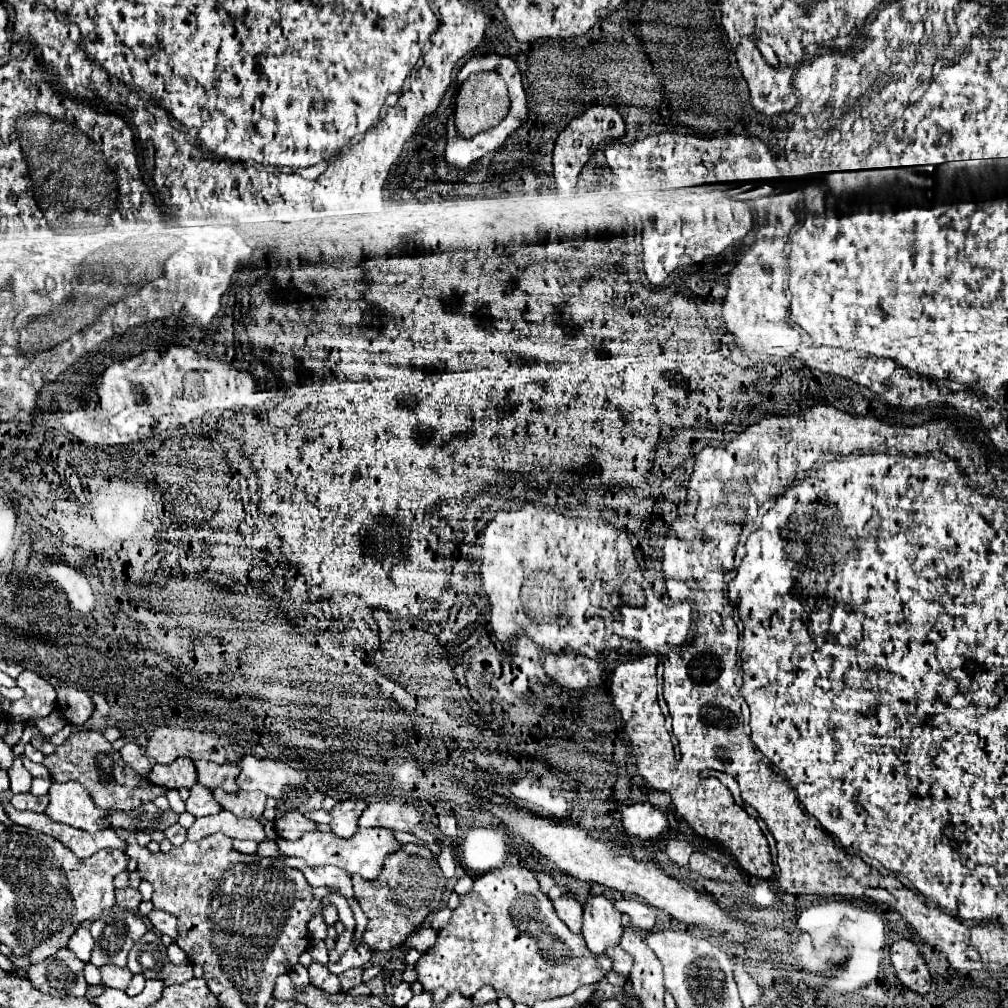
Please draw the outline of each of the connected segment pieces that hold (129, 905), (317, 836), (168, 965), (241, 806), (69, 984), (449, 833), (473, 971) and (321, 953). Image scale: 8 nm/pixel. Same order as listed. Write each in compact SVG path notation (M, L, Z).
M133 887L117 889L117 907L127 909L127 911L137 911L141 901L143 901L143 897L141 897L139 889L133 889Z
M359 827L357 833L351 839L341 839L333 833L321 833L321 831L311 831L305 833L301 839L297 841L287 841L287 839L279 839L277 841L279 851L291 857L301 857L305 859L307 865L319 867L319 865L335 865L341 867L345 871L349 871L351 875L361 875L367 881L375 881L383 869L383 861L387 855L397 853L403 845L395 839L395 831L393 829L385 829L385 827L369 827L363 829Z
M147 931L129 951L129 971L133 975L141 973L147 979L161 979L165 987L189 981L193 977L191 963L173 965L167 957L167 947L157 931Z
M215 789L213 795L217 797L217 803L235 813L237 817L253 817L257 819L261 813L263 813L263 807L265 807L265 799L267 795L261 793L261 791L237 791L237 793L225 793L223 789Z
M61 949L53 957L31 965L27 977L37 989L51 993L55 997L83 997L87 993L87 981L83 977L83 961L75 957L73 951Z
M444 815L439 817L439 829L445 837L455 837L457 835L457 823L456 818L453 815Z
M501 867L475 877L473 889L459 897L459 905L453 911L449 923L437 933L435 945L421 955L415 969L419 971L419 983L425 991L433 993L433 1003L445 1001L451 991L461 991L465 997L473 997L483 985L495 987L499 997L511 997L515 1003L533 1005L535 1001L555 999L573 993L581 985L599 983L605 973L613 969L613 959L607 955L593 957L585 939L569 931L557 917L551 899L541 893L535 875L525 867Z
M313 941L307 951L311 953L311 957L313 957L315 961L319 961L319 963L323 963L323 965L329 963L329 953L327 953L327 947L325 947L323 941Z

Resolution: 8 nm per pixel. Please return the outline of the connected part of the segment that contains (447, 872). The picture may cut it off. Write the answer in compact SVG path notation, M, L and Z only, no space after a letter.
M439 842L441 847L440 855L437 858L438 864L443 871L445 878L450 879L455 876L457 872L457 862L451 849Z

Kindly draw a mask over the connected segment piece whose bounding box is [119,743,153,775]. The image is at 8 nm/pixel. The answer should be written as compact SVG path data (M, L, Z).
M127 743L119 753L125 759L125 763L129 763L131 767L135 767L135 771L141 773L141 775L147 775L149 769L153 767L151 761L145 757L143 749L137 743Z

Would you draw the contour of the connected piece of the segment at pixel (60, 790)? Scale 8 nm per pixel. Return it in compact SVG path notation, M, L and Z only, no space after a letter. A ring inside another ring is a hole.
M77 781L53 783L49 799L51 803L45 809L47 817L89 833L105 829L107 817L113 813L111 809L97 807L95 801L89 797L89 791Z

